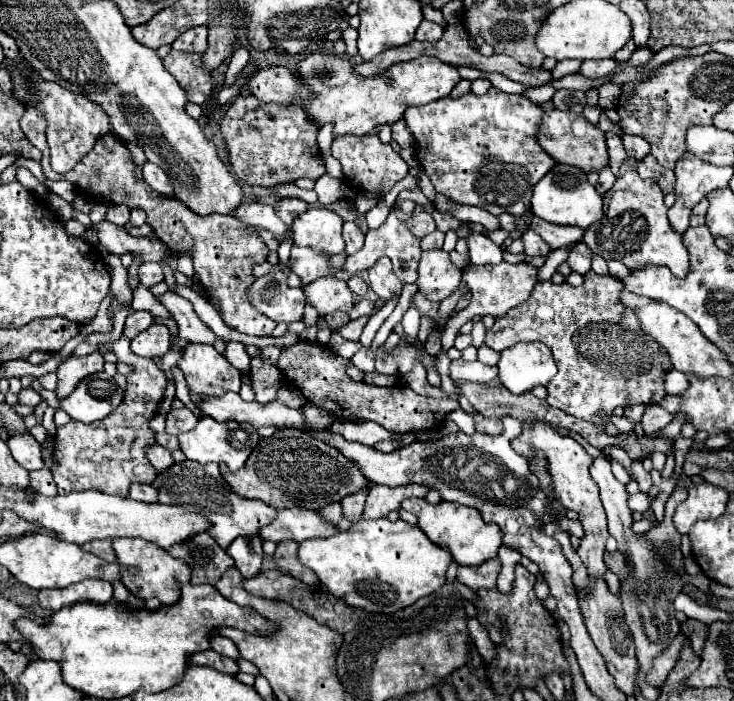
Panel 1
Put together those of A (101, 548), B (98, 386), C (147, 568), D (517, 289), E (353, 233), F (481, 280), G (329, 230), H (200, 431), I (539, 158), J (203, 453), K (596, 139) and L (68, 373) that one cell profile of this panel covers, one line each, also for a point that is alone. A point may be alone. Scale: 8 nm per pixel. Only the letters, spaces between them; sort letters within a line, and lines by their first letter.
A
B
C
D F
E
G
H J
I
K
L

